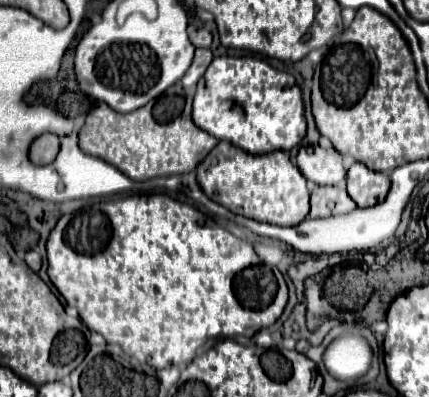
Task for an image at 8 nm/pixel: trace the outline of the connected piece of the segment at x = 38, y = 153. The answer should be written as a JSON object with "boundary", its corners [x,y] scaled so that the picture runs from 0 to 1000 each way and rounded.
{"boundary":[[[96,338],[77,353],[68,373],[68,403],[86,418],[105,418],[124,408],[124,398],[138,388],[138,348],[128,338]]]}

